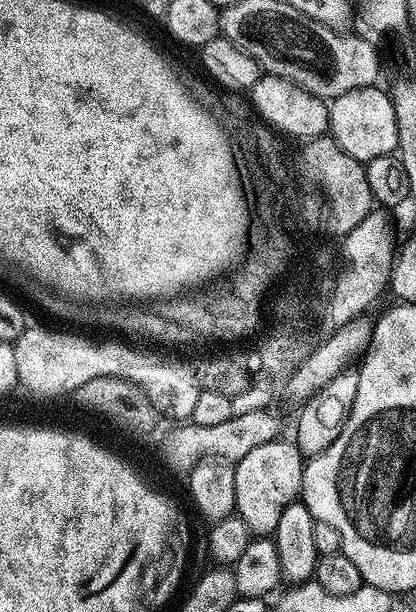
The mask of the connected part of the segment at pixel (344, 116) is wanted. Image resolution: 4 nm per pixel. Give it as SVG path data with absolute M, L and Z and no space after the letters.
M380 86L353 89L329 103L328 134L351 157L366 164L375 157L391 155L397 151L397 118L390 92L380 91Z

